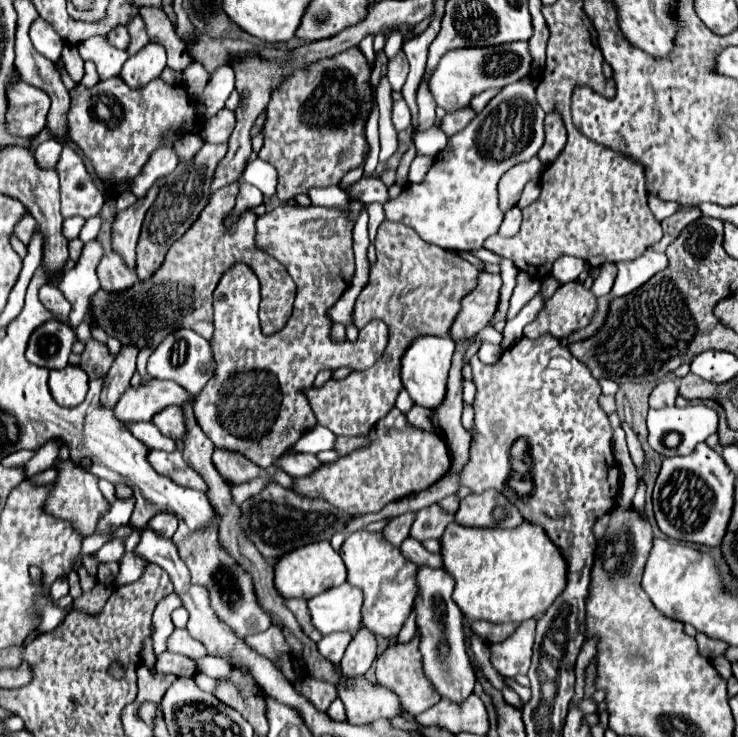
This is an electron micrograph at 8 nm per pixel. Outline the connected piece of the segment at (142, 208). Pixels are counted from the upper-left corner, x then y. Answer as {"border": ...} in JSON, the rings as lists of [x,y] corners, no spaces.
{"border":[[[155,182],[143,198],[139,198],[131,208],[117,212],[117,220],[113,224],[113,250],[123,256],[127,266],[135,270],[135,246],[139,238],[139,230],[143,224],[143,216],[149,210],[149,206],[155,202],[155,196],[159,192],[159,182]]]}

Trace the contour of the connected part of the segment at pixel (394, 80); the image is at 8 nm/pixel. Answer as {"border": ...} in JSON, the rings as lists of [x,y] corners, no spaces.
{"border":[[[399,52],[391,62],[389,62],[389,70],[387,70],[387,78],[391,82],[393,91],[401,91],[403,82],[407,78],[407,72],[409,72],[409,64],[407,64],[407,58],[403,52]]]}

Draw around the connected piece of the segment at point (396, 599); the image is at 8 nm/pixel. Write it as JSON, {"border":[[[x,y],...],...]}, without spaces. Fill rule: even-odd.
{"border":[[[357,530],[341,546],[341,558],[347,566],[347,582],[361,588],[365,594],[363,602],[363,624],[371,632],[383,638],[397,636],[403,628],[411,606],[417,596],[417,570],[419,566],[407,560],[401,550],[385,540],[381,532]]]}

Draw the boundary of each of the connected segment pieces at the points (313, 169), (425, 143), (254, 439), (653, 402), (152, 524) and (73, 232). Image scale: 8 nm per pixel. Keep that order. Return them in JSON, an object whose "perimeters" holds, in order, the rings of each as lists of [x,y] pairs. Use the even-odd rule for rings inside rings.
{"perimeters":[[[[353,46],[349,50],[319,60],[319,64],[311,62],[307,64],[307,68],[295,70],[291,76],[285,76],[281,84],[271,92],[263,122],[265,138],[259,158],[275,166],[275,170],[279,172],[277,198],[281,202],[291,202],[297,194],[307,194],[311,188],[335,186],[349,170],[357,168],[365,160],[369,152],[369,144],[365,140],[365,124],[371,114],[369,78],[369,62],[359,46]]],[[[437,108],[437,114],[435,114],[435,126],[431,126],[431,130],[425,130],[425,132],[419,132],[419,136],[415,136],[415,148],[417,148],[417,154],[439,154],[445,144],[447,144],[447,136],[443,134],[441,130],[441,120],[443,116],[447,114],[447,110],[443,108]]],[[[351,200],[349,212],[323,206],[303,208],[281,204],[257,218],[259,248],[275,256],[297,284],[293,314],[285,328],[273,336],[263,336],[259,328],[257,276],[243,264],[235,264],[219,280],[215,288],[215,334],[211,342],[215,374],[203,392],[195,396],[193,404],[197,424],[215,448],[239,452],[263,470],[273,466],[287,448],[317,426],[303,388],[309,388],[325,368],[337,370],[349,366],[351,370],[367,370],[381,358],[389,342],[385,322],[367,324],[355,344],[349,340],[333,342],[329,338],[331,320],[327,318],[327,310],[349,288],[355,274],[351,234],[359,210],[361,204],[355,200]]],[[[665,380],[653,388],[653,392],[649,396],[649,406],[651,408],[675,406],[675,398],[677,398],[677,384],[673,380]]],[[[161,512],[161,514],[157,514],[157,516],[153,516],[149,520],[149,528],[155,530],[159,536],[171,538],[175,534],[175,530],[177,530],[177,520],[175,520],[175,516],[171,516],[167,512]]],[[[79,216],[67,218],[67,220],[63,222],[63,236],[65,236],[67,240],[77,238],[77,236],[79,236],[79,230],[81,230],[81,226],[83,226],[83,224],[85,224],[85,220],[83,220],[83,218],[79,218]]]]}

